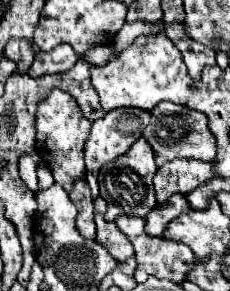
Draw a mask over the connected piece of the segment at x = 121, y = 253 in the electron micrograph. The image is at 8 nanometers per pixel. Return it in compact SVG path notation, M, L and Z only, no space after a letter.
M102 197L94 199L94 213L96 213L96 241L104 245L110 251L110 255L114 255L116 261L132 257L134 249L130 247L130 241L126 239L126 235L122 235L122 231L118 231L114 223L104 219L106 201Z

